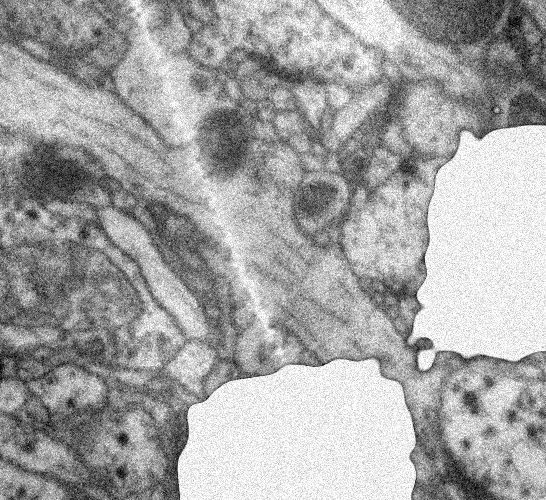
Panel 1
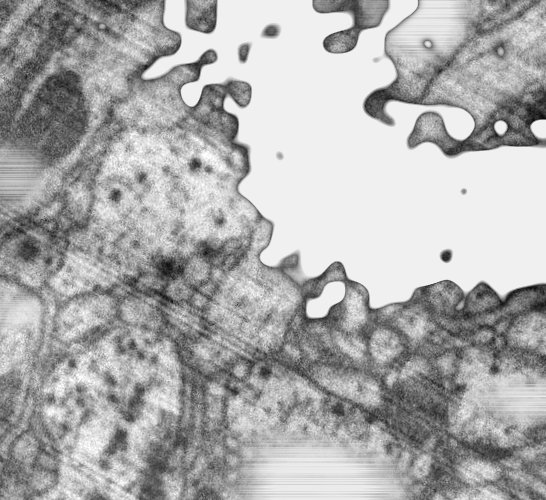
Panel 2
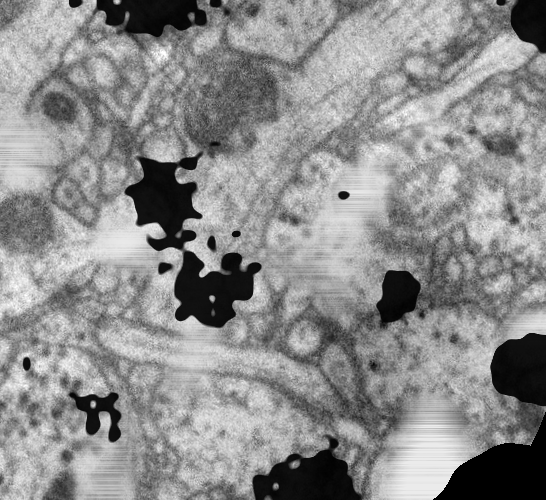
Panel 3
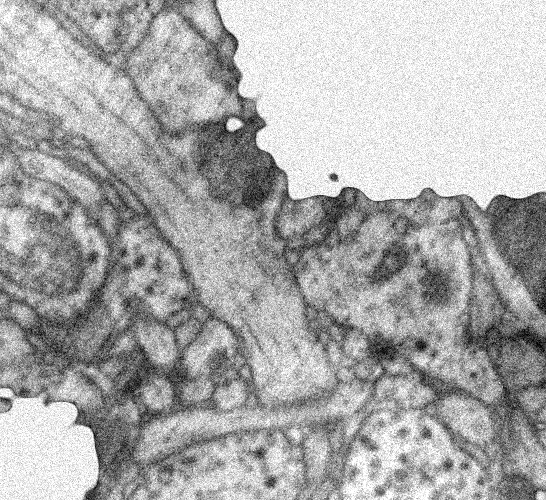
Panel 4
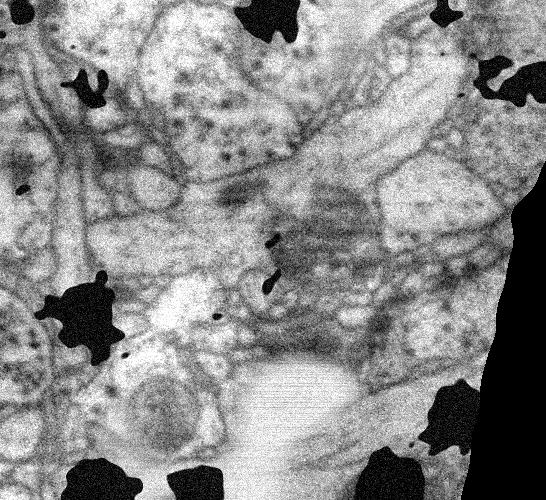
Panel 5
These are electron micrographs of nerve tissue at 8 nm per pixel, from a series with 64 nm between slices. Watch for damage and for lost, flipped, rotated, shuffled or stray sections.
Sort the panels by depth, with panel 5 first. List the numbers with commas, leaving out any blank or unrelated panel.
5, 3, 4, 2, 1

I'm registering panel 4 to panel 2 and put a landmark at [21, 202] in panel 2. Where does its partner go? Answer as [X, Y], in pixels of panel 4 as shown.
[537, 309]

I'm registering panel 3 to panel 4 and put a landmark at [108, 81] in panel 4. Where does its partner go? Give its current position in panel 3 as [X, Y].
[358, 23]

